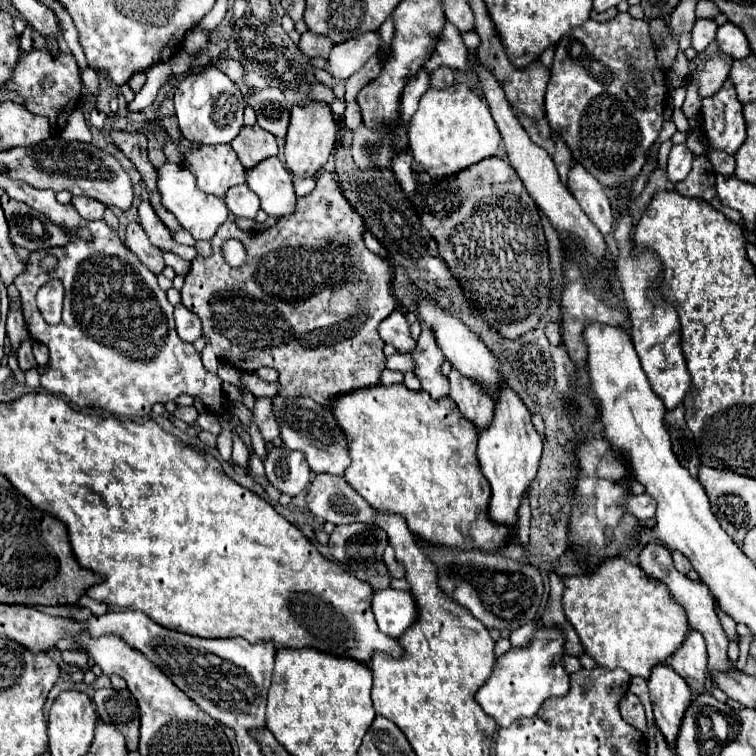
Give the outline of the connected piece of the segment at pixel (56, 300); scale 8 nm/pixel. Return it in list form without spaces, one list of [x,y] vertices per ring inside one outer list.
[[[59,280],[47,282],[37,292],[37,306],[49,324],[59,324],[63,308],[63,284],[59,284]]]

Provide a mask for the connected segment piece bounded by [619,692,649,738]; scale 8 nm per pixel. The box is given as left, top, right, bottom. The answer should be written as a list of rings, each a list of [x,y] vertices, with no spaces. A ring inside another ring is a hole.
[[[627,692],[623,696],[623,700],[619,702],[619,710],[621,710],[621,716],[627,724],[631,724],[633,728],[637,728],[645,738],[647,738],[647,732],[649,732],[649,726],[647,726],[647,718],[645,718],[645,712],[643,712],[643,706],[639,702],[639,698],[633,694],[633,692]]]

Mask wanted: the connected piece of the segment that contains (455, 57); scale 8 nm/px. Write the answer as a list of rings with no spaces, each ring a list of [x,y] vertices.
[[[445,22],[437,48],[423,68],[427,72],[433,72],[439,66],[449,66],[453,70],[467,70],[467,58],[469,50],[461,40],[461,32],[451,22]]]

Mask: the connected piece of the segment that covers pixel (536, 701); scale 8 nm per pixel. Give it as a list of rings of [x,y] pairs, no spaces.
[[[539,628],[527,648],[509,650],[497,658],[491,678],[477,690],[475,700],[491,716],[499,728],[507,728],[519,718],[531,718],[547,698],[563,696],[569,692],[569,676],[561,664],[563,636],[555,628]]]

